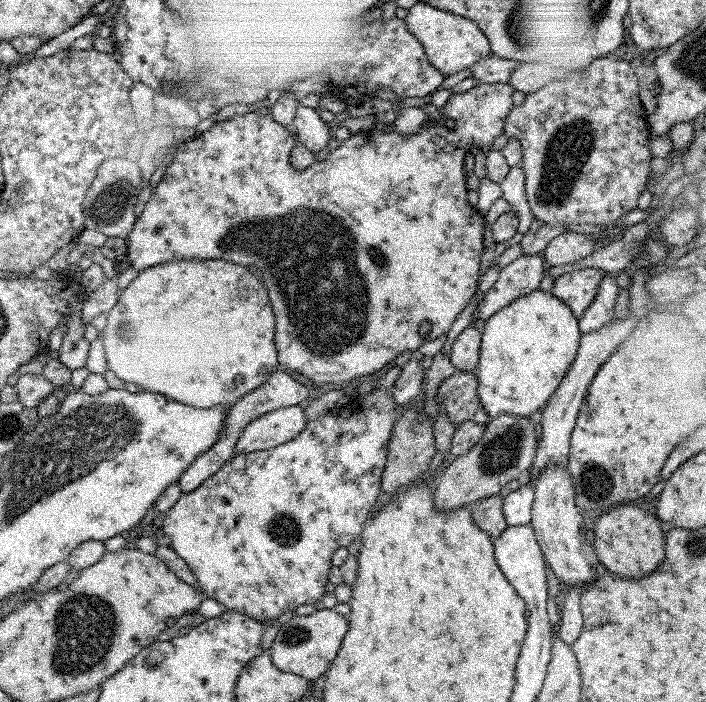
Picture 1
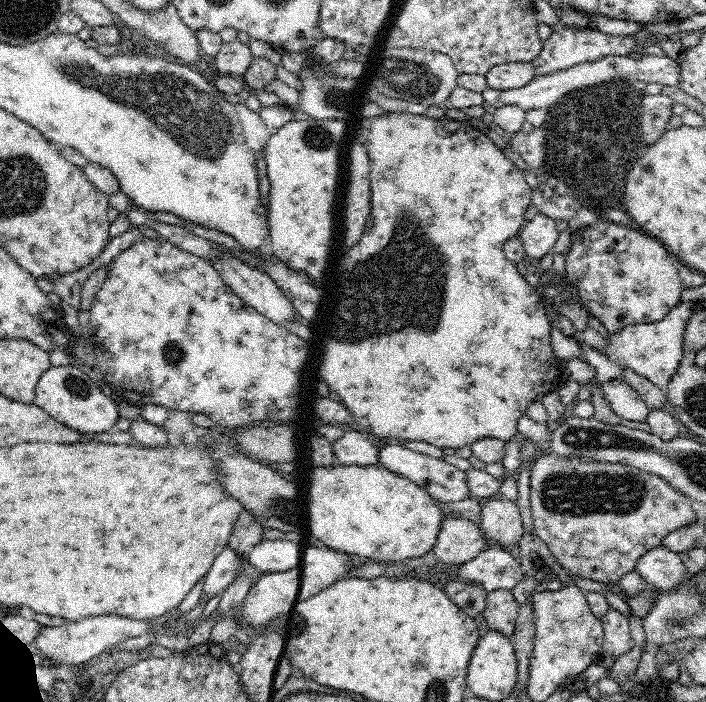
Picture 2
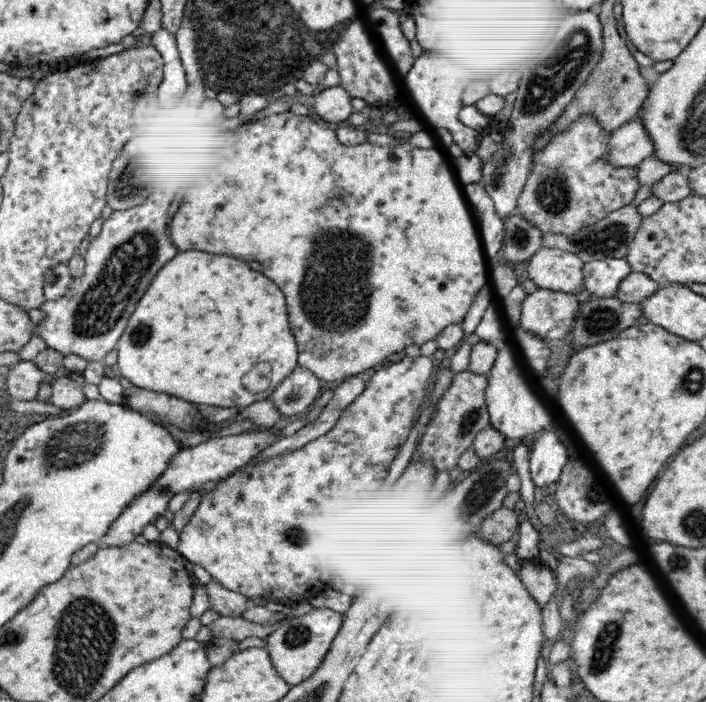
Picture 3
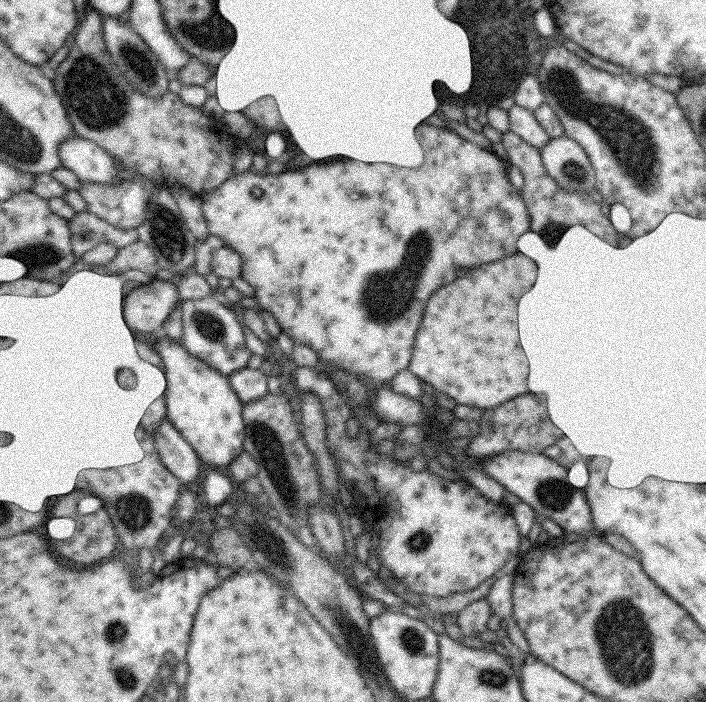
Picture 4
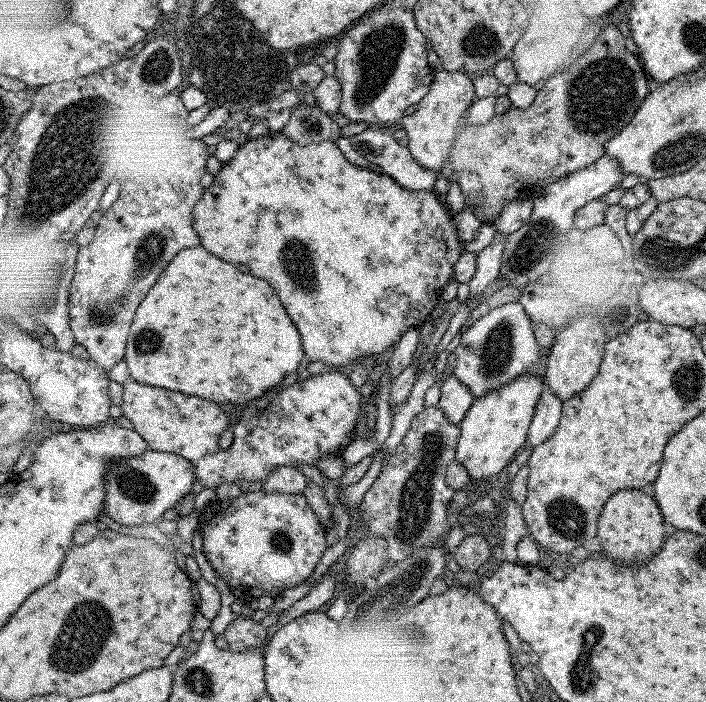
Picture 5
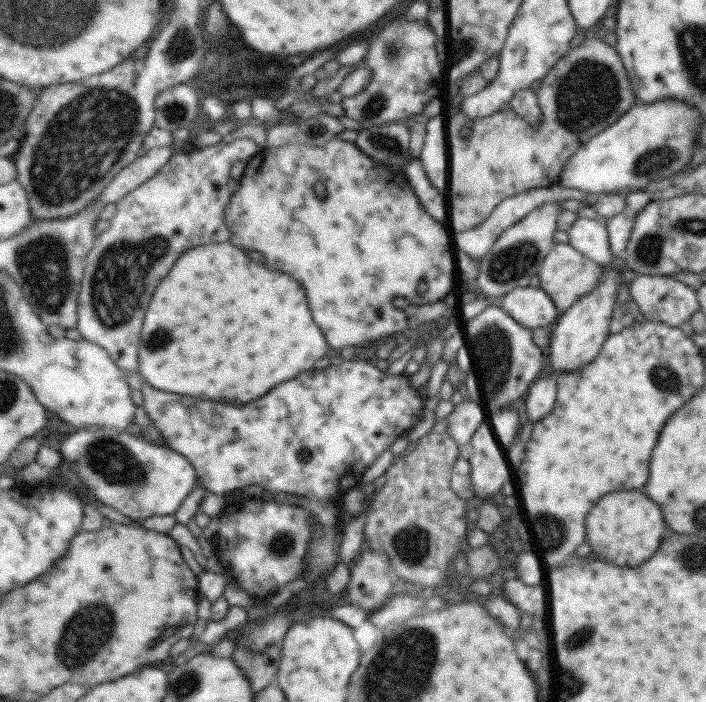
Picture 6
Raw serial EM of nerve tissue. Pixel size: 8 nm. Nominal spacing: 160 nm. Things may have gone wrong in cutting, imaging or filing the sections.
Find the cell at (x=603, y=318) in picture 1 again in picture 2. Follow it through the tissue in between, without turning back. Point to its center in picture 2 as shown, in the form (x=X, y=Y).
(x=496, y=568)

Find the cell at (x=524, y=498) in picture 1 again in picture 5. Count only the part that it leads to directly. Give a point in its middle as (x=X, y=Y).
(x=545, y=419)

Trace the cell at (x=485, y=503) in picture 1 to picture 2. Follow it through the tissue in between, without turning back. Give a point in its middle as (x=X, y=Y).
(x=247, y=533)

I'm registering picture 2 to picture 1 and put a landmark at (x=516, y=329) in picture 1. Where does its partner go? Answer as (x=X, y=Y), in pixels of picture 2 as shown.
(x=406, y=495)

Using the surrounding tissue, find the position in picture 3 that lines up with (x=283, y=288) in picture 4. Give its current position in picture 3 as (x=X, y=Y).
(x=437, y=280)

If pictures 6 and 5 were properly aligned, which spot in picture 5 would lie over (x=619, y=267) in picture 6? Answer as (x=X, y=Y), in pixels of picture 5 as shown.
(x=629, y=266)

